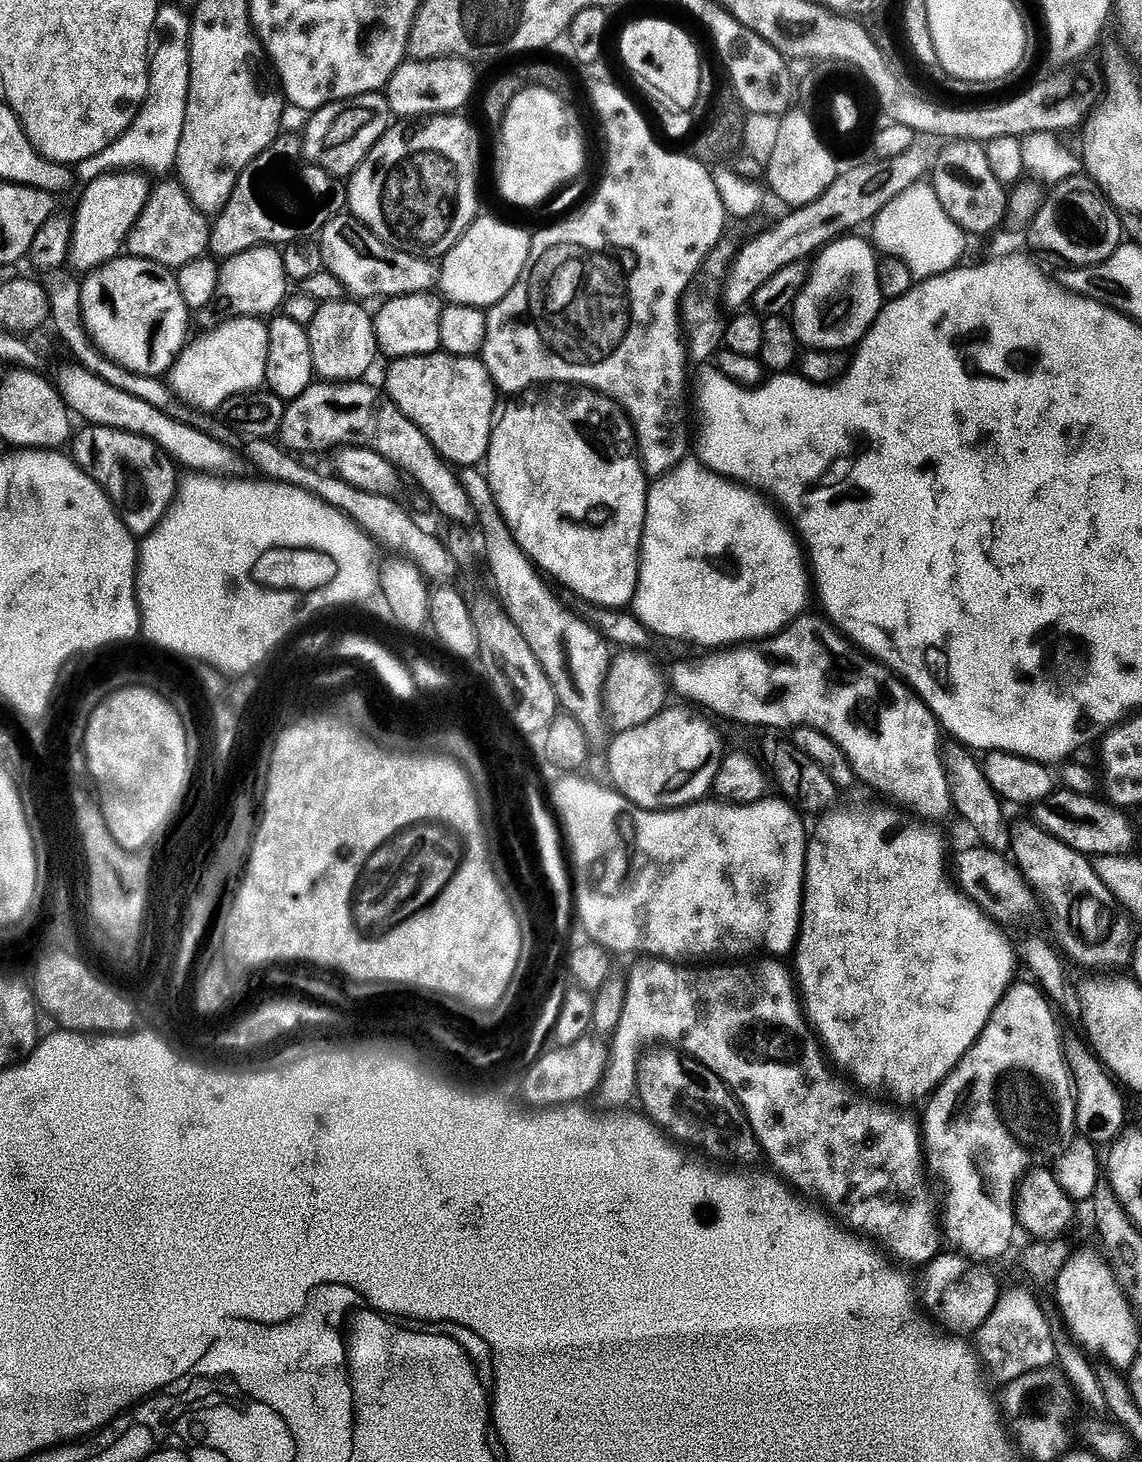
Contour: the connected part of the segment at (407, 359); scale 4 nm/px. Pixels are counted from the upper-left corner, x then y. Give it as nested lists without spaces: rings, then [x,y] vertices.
[[[441,350],[428,356],[401,356],[393,359],[388,368],[387,399],[394,401],[398,410],[414,422],[430,438],[434,450],[449,464],[460,468],[483,465],[488,459],[494,417],[498,411],[498,389],[486,370],[483,359],[475,356],[450,356]]]

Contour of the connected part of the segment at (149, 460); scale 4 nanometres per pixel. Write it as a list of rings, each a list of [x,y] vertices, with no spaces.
[[[82,428],[70,441],[72,459],[116,505],[132,535],[137,538],[149,536],[174,503],[178,491],[177,465],[154,441],[138,433],[118,428]]]

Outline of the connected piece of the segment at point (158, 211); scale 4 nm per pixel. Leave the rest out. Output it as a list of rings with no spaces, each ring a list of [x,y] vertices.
[[[149,195],[142,214],[136,219],[126,241],[129,257],[148,260],[154,266],[178,270],[190,262],[201,259],[210,248],[210,222],[203,213],[197,211],[188,196],[182,202],[184,206],[172,204],[172,200],[155,200]]]

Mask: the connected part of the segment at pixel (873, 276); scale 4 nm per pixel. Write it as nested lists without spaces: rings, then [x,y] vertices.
[[[852,234],[831,241],[815,260],[816,265],[811,265],[808,280],[790,312],[796,339],[808,350],[834,352],[855,349],[876,321],[882,307],[877,253],[867,239],[859,240],[856,234]]]

